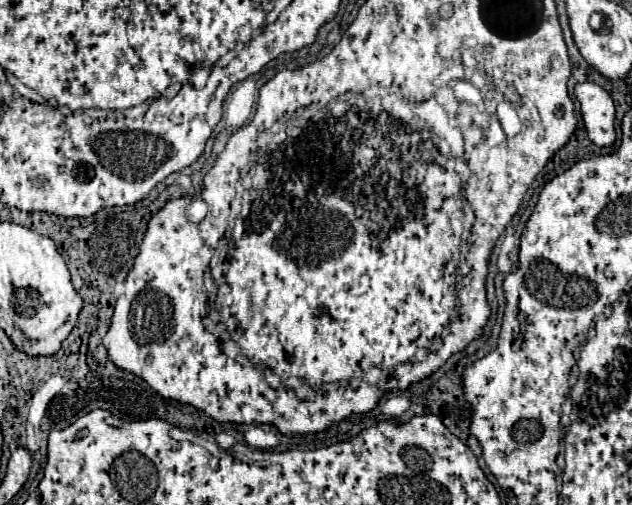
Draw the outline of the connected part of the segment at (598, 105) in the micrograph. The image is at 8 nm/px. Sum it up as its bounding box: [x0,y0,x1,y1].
[574,81,616,147]

